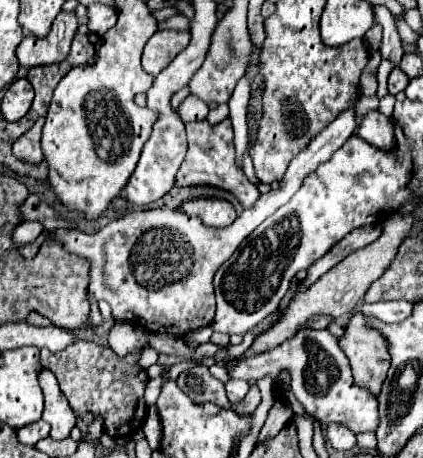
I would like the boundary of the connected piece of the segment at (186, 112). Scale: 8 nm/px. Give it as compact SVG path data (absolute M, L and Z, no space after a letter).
M188 95L178 107L178 115L182 117L182 121L202 121L206 119L208 111L208 105L204 105L204 101L194 95Z

